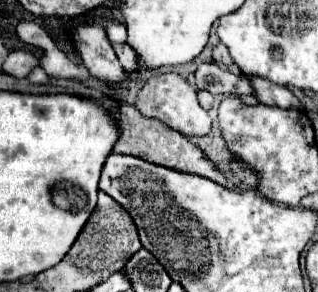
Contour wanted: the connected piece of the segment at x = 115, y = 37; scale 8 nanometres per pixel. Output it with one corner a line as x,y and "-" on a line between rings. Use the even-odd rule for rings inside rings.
110,25
106,29
108,33
108,39
112,45
120,45
120,43
126,43
126,27
124,25

